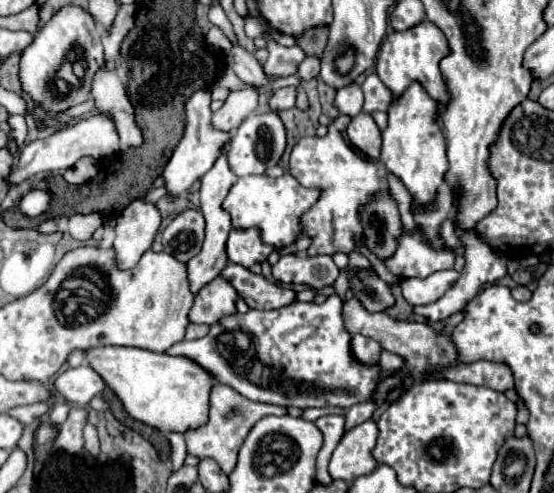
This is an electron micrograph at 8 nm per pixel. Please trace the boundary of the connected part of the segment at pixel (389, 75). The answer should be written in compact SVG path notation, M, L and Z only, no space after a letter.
M425 19L411 29L405 29L401 33L393 31L391 35L387 35L377 57L377 75L393 91L395 97L399 97L407 89L407 85L411 85L411 81L419 81L423 89L445 107L447 89L443 85L443 77L439 71L439 61L445 55L447 55L447 39L443 37L443 31L435 23Z

